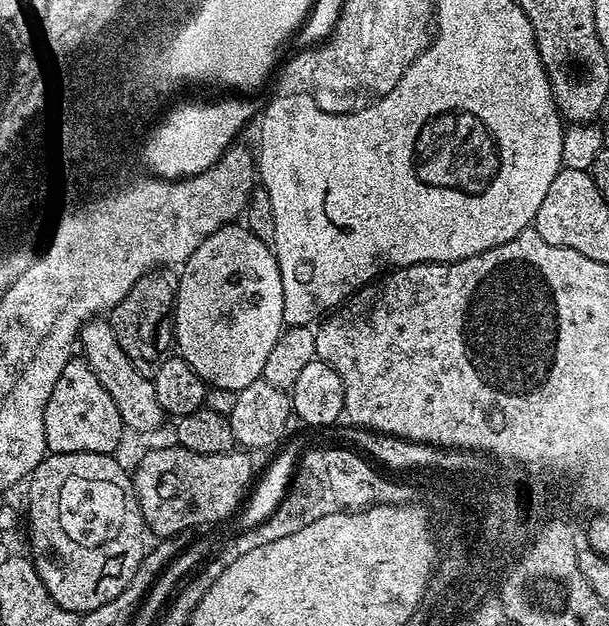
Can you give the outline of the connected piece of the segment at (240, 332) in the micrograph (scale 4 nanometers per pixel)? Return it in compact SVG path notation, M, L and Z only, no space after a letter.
M230 222L207 237L180 272L175 344L181 359L201 375L206 385L226 388L229 394L241 392L261 379L263 362L267 362L271 346L286 327L283 278L272 247L240 223Z

